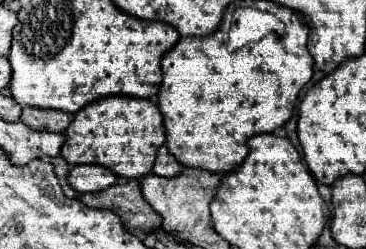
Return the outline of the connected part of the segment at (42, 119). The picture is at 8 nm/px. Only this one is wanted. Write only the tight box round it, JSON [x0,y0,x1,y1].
[21,108,73,132]

